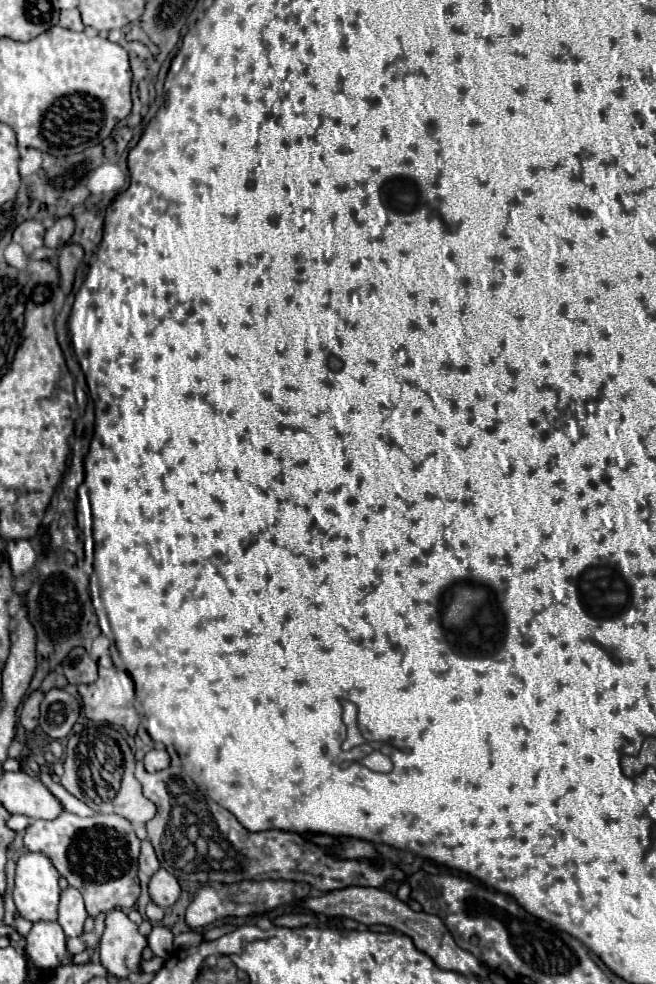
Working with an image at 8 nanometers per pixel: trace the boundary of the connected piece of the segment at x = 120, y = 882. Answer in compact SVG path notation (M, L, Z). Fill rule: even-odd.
M64 811L56 821L32 821L24 833L24 845L32 853L46 855L52 865L58 869L66 881L78 889L86 901L88 915L96 917L100 911L112 909L132 909L136 899L140 897L140 879L138 879L138 855L140 855L140 839L136 837L132 825L124 821L120 815L96 815L96 817L78 817L74 813Z

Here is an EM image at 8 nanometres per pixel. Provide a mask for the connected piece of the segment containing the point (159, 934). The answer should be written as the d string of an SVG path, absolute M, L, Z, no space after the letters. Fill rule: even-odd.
M158 925L148 935L148 945L154 951L154 955L160 957L160 959L168 959L172 955L172 949L174 949L172 943L174 943L174 935L172 935L172 931L168 927Z

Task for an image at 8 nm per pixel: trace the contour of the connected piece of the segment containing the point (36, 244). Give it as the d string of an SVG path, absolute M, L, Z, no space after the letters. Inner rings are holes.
M24 221L22 225L16 227L14 241L20 243L26 253L32 253L32 251L40 249L42 239L44 239L44 227L42 227L40 221Z

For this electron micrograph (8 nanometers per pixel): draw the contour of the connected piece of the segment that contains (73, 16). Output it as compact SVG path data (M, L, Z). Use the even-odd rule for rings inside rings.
M78 9L62 11L62 13L60 13L60 27L72 29L72 31L84 31L84 23L82 23L82 19L80 19Z

